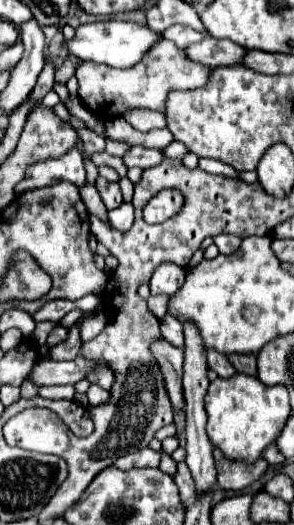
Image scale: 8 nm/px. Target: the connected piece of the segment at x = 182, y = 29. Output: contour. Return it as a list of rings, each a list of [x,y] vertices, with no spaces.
[[[169,26],[169,30],[165,30],[161,36],[171,40],[179,48],[185,48],[185,46],[189,46],[193,42],[199,42],[203,38],[201,32],[189,30],[189,26]]]

